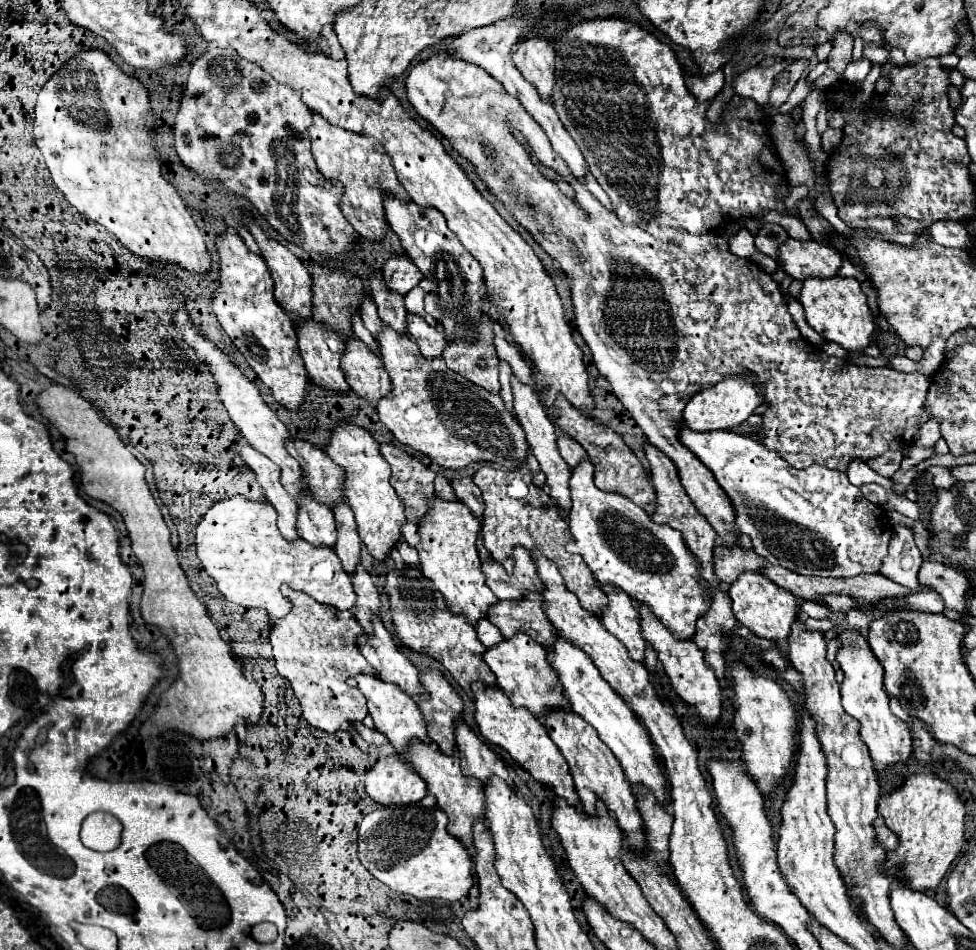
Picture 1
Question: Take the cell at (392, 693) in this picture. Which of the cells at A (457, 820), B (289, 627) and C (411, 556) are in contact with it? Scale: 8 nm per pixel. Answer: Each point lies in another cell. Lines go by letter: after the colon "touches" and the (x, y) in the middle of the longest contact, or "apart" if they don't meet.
A: touches (418, 740)
B: touches (363, 674)
C: apart

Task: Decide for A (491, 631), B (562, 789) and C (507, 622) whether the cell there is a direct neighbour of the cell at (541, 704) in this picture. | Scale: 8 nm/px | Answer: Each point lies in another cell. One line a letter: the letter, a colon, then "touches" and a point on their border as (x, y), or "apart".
A: touches (496, 644)
B: touches (515, 706)
C: touches (530, 638)

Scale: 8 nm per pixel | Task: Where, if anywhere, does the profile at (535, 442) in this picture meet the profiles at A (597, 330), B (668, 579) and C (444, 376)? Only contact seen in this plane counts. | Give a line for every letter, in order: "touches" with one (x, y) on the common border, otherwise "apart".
A: apart
B: touches (570, 493)
C: touches (522, 428)

